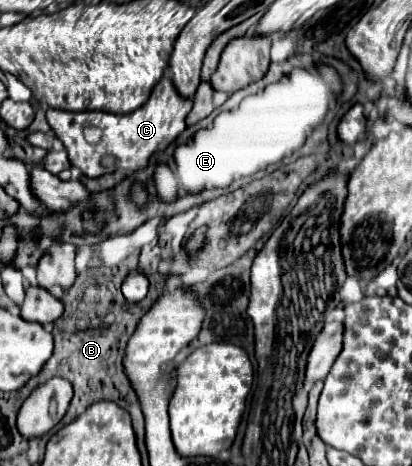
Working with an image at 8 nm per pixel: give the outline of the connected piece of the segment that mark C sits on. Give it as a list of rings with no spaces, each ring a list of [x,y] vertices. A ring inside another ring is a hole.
[[[164,75],[152,89],[150,99],[128,115],[114,115],[102,111],[60,111],[48,109],[46,117],[50,127],[54,129],[56,137],[64,143],[68,157],[74,167],[78,167],[88,177],[100,177],[114,169],[124,169],[126,173],[134,173],[136,169],[146,167],[152,153],[166,149],[184,129],[186,129],[186,115],[194,105],[192,97],[178,95],[172,79]],[[112,155],[116,163],[112,167],[102,165],[102,157]]]

